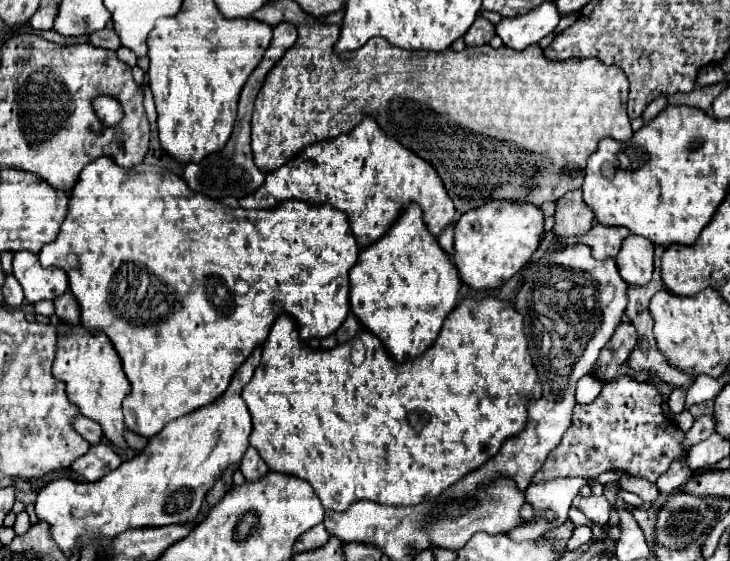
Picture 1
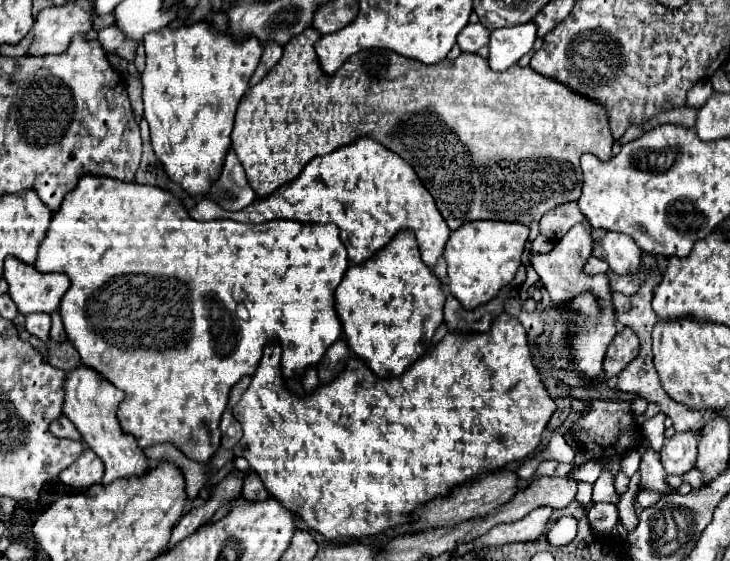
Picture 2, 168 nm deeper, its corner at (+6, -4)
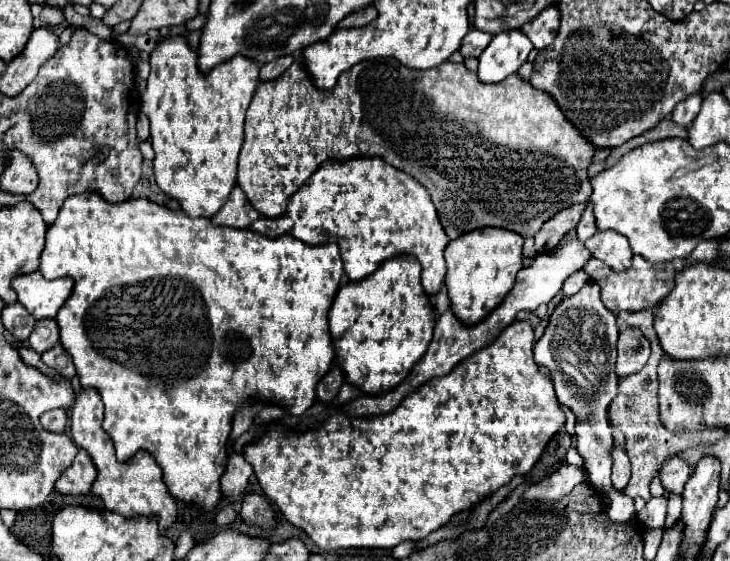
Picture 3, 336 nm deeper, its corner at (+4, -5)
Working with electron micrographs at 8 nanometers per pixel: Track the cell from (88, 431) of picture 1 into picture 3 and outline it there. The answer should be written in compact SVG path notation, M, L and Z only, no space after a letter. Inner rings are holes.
M52 409L42 413L40 417L44 429L52 431L52 433L64 433L66 431L66 421L68 421L68 413L66 409Z

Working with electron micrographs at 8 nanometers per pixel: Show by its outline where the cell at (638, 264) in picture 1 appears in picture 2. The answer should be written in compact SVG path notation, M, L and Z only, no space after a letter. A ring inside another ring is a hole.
M606 232L594 246L594 254L608 262L614 274L636 274L642 266L642 250L630 236Z

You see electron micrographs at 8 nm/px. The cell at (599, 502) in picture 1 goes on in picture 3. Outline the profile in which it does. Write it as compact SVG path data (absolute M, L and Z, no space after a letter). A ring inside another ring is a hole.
M610 489L606 493L608 497L608 517L616 523L624 523L624 521L630 521L636 517L636 509L634 509L634 501L622 493L622 491L616 491L616 489Z

